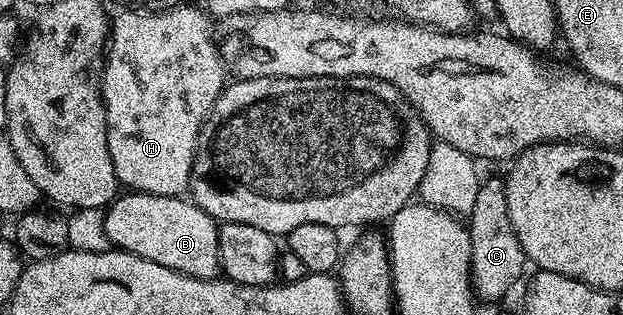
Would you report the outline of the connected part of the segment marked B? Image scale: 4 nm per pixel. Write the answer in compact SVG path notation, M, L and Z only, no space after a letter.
M127 191L106 206L103 218L105 235L114 248L197 279L211 281L220 276L219 225L190 199Z

